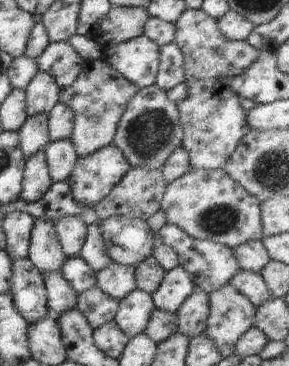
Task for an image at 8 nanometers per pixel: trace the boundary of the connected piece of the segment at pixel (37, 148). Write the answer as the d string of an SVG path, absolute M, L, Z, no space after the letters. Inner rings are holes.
M39 114L28 116L24 126L19 130L20 148L25 158L30 158L52 143L49 137L48 116Z

